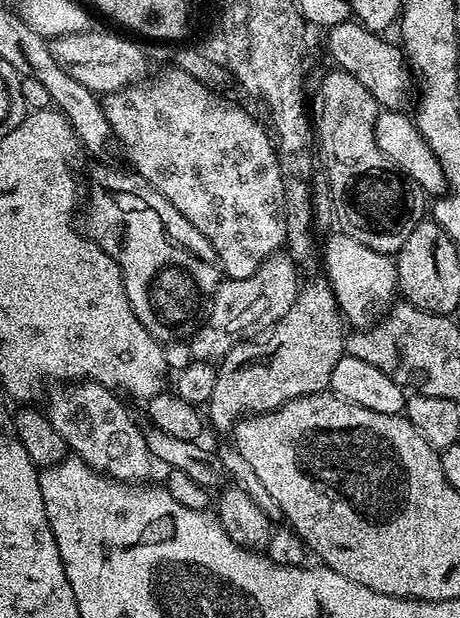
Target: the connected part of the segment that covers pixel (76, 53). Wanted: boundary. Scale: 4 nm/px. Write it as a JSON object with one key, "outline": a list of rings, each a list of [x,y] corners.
{"outline":[[[76,31],[61,33],[51,40],[50,48],[53,57],[61,67],[67,69],[70,78],[80,82],[86,89],[95,93],[120,91],[122,88],[137,83],[145,78],[148,71],[148,59],[136,43],[123,39],[120,35],[111,35],[108,31]]]}

